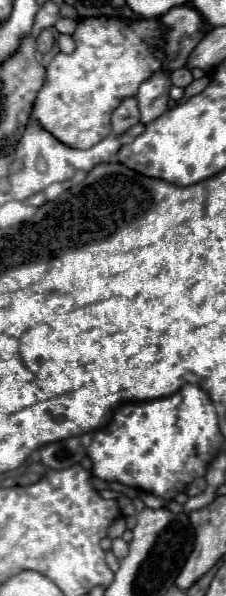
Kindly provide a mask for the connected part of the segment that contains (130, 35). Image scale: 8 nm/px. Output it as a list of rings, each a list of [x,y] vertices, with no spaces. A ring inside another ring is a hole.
[[[99,16],[81,20],[73,34],[73,40],[77,42],[75,52],[59,52],[49,64],[45,84],[33,102],[31,120],[35,120],[43,130],[47,130],[53,138],[69,148],[91,148],[111,134],[111,112],[121,104],[121,100],[135,96],[139,84],[145,82],[161,66],[163,54],[159,50],[153,52],[161,40],[161,30],[157,26],[157,20],[123,20]]]

